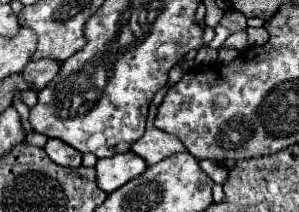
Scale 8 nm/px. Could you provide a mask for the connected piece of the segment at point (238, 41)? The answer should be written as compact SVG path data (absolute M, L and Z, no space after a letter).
M238 31L238 33L232 33L226 41L224 41L224 47L228 49L244 49L248 45L248 37L246 37L246 31Z

